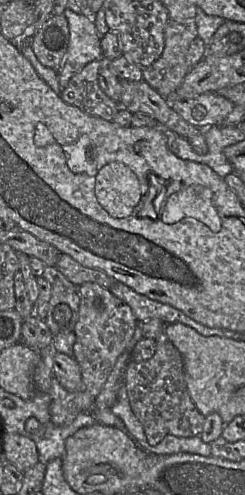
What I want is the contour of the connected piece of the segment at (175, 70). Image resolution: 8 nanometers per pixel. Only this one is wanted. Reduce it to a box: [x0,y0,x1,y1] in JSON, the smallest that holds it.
[143,18,197,97]

